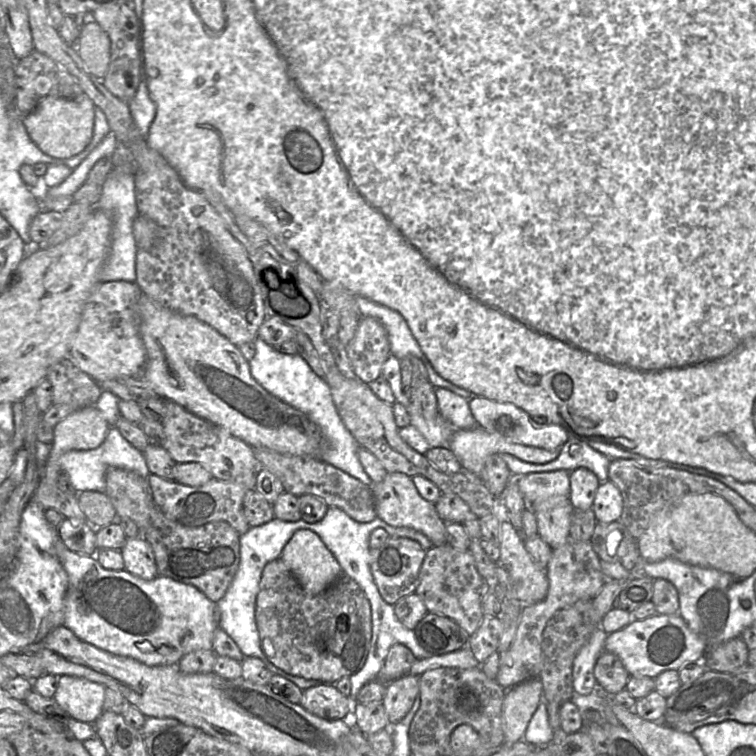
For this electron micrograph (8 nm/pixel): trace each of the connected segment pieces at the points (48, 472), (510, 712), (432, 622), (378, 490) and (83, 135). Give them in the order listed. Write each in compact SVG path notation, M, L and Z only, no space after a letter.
M87 406L77 409L61 420L53 431L53 442L40 480L57 483L61 466L60 457L71 450L91 450L99 447L105 440L110 425L99 409Z
M539 678L529 679L506 690L502 705L503 744L512 745L523 739L542 694Z
M428 612L413 629L419 645L431 656L440 656L463 648L469 639L450 618Z
M387 473L378 483L373 483L371 490L374 495L377 517L393 527L409 527L423 533L433 546L446 543L444 521L439 517L434 503L425 500L418 492L412 477L400 473Z
M85 93L75 99L47 96L32 112L23 116L23 124L41 151L57 159L68 159L83 151L90 142L94 130L95 107Z

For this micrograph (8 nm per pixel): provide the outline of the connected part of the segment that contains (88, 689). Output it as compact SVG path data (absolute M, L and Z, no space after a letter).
M62 675L57 678L58 687L54 695L57 704L75 720L94 724L105 710L105 687L102 684L89 681L82 677Z

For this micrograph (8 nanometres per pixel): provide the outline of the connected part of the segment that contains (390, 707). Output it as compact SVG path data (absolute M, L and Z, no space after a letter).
M406 674L388 683L382 703L390 727L408 714L419 692L419 677L415 675Z

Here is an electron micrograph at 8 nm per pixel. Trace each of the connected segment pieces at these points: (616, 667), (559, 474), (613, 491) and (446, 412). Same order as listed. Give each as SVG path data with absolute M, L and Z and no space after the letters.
M603 651L594 667L597 683L610 695L626 688L629 674L620 659L613 653Z
M564 469L518 477L517 484L525 500L525 508L531 507L538 499L552 496L569 497L569 478L570 472Z
M609 480L600 482L591 507L597 522L617 521L621 516L622 507L622 496L617 486Z
M435 388L438 413L449 420L458 429L470 429L477 426L467 399L445 388Z

